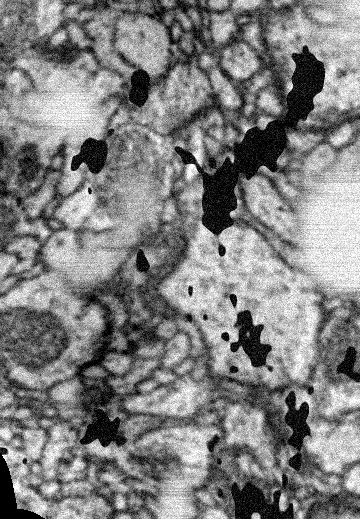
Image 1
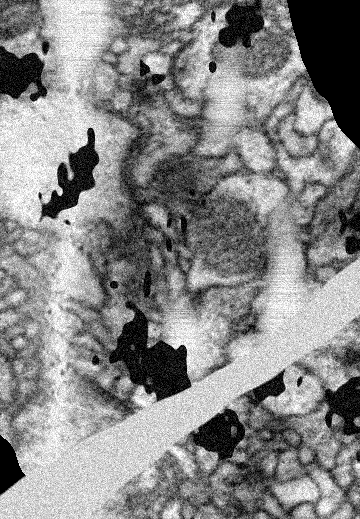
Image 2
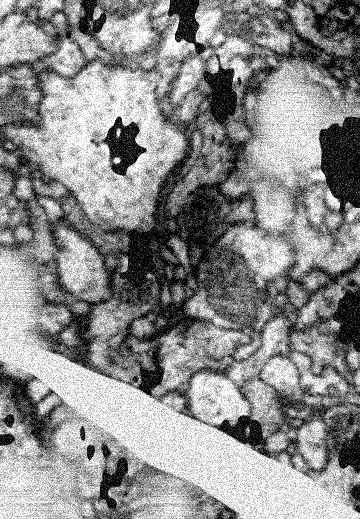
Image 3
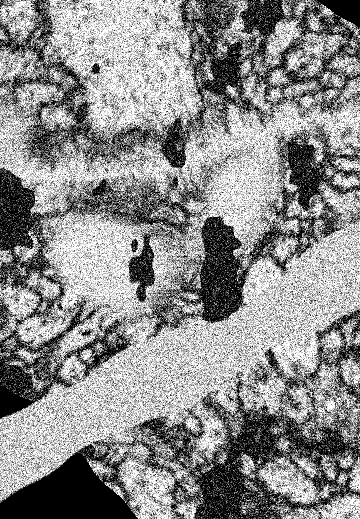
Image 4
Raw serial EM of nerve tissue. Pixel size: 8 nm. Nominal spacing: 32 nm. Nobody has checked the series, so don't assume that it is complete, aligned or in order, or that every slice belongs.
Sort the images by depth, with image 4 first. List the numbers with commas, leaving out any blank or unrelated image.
4, 3, 2, 1

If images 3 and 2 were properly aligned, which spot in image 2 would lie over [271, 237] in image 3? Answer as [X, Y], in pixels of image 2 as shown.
[262, 177]

